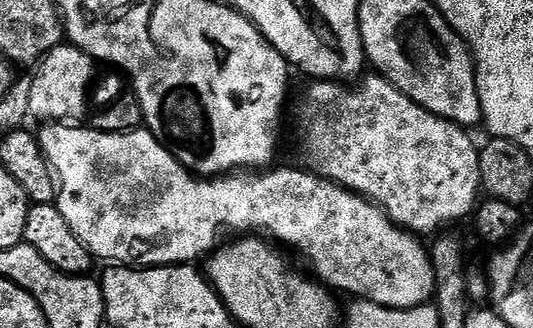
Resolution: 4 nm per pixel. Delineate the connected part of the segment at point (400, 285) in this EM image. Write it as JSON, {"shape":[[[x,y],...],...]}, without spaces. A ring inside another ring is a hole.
{"shape":[[[48,124],[43,127],[44,131],[39,131],[40,147],[44,153],[44,158],[52,167],[52,173],[56,179],[58,187],[56,192],[55,206],[60,209],[62,216],[66,216],[66,224],[74,228],[74,236],[86,244],[86,248],[92,254],[93,259],[105,258],[108,264],[132,264],[137,258],[139,265],[144,268],[155,268],[157,266],[178,266],[181,264],[196,264],[207,259],[225,241],[224,234],[228,236],[263,236],[268,240],[275,240],[281,247],[289,251],[297,250],[302,257],[308,258],[307,269],[323,285],[333,291],[341,290],[344,294],[356,294],[357,299],[367,299],[369,302],[385,306],[391,310],[416,310],[423,302],[431,303],[436,293],[436,281],[432,271],[432,260],[426,246],[423,246],[421,239],[417,235],[397,226],[396,223],[388,219],[387,214],[376,205],[375,202],[368,201],[363,194],[356,194],[353,190],[347,190],[345,186],[339,186],[337,182],[330,182],[327,178],[317,176],[307,169],[300,170],[276,170],[268,168],[263,172],[232,172],[227,176],[197,176],[192,171],[187,170],[178,159],[173,156],[168,147],[152,135],[152,131],[147,128],[137,128],[126,130],[123,134],[106,134],[102,130],[94,130],[84,124]]]}

